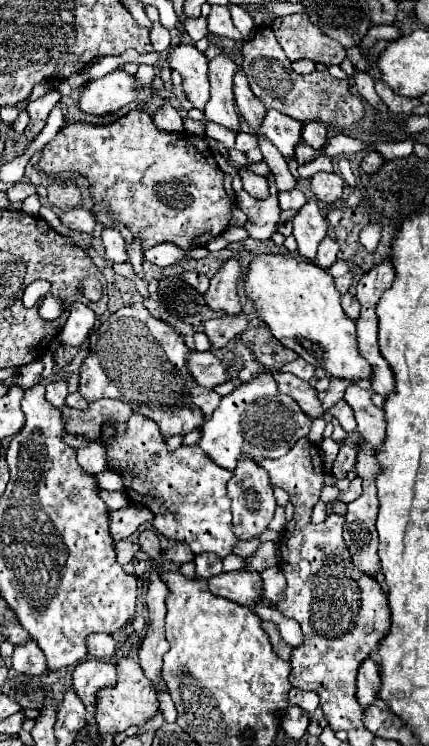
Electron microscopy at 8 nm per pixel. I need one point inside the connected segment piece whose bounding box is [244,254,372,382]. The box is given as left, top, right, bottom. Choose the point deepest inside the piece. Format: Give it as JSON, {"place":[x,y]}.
{"place":[298,301]}

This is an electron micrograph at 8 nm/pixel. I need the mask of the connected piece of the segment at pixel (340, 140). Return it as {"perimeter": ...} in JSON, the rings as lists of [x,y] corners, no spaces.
{"perimeter":[[[339,134],[330,138],[329,144],[319,150],[319,154],[333,158],[336,156],[354,154],[362,150],[364,147],[365,144],[363,142],[346,135]]]}

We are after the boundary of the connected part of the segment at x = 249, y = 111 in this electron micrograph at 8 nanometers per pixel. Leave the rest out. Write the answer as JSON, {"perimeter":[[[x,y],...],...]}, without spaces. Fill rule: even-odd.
{"perimeter":[[[240,68],[234,76],[234,98],[236,98],[236,106],[238,106],[238,112],[240,116],[254,128],[256,132],[256,124],[260,124],[260,116],[264,116],[266,108],[260,100],[256,100],[256,96],[252,94],[250,86],[248,86],[248,80],[246,80],[246,74],[244,70]]]}

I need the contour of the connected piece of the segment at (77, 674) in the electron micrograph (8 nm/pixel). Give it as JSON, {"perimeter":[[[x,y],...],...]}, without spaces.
{"perimeter":[[[92,658],[76,666],[72,674],[72,688],[76,690],[80,700],[86,704],[86,710],[90,712],[96,702],[96,690],[114,686],[116,680],[118,680],[116,664]]]}

